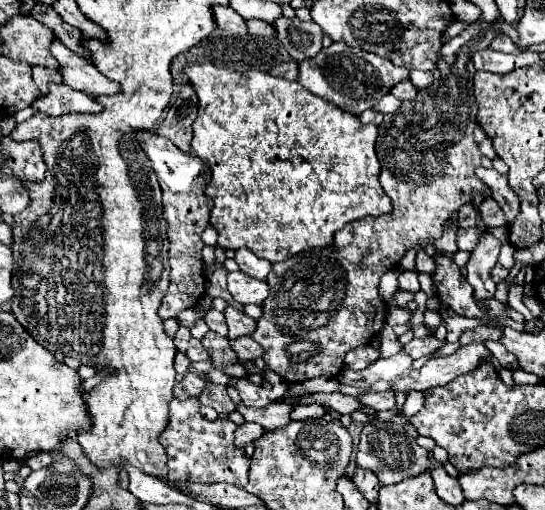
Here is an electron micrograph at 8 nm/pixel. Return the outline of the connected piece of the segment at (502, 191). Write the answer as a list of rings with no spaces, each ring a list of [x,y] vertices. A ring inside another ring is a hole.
[[[476,168],[476,176],[482,182],[488,184],[488,188],[492,192],[492,198],[500,204],[500,208],[504,210],[506,220],[510,224],[518,216],[518,212],[520,212],[520,202],[518,202],[518,194],[508,186],[508,178],[502,176],[500,172],[496,172],[494,168],[492,170]]]

